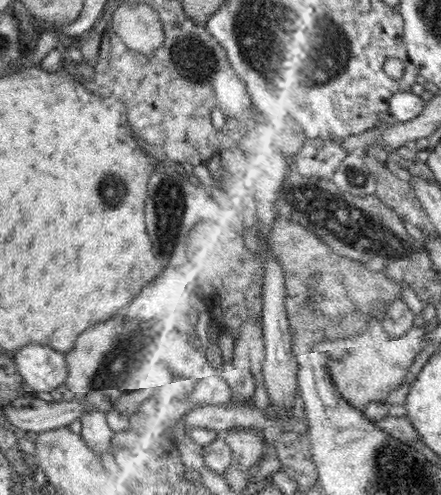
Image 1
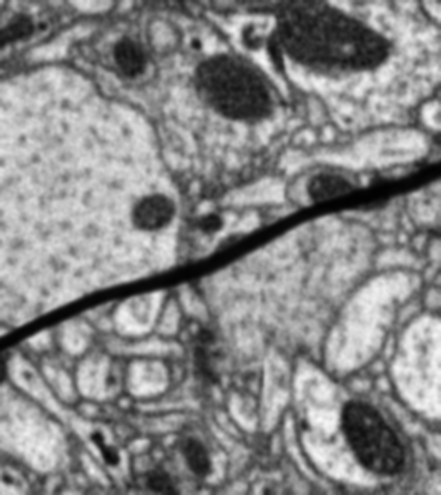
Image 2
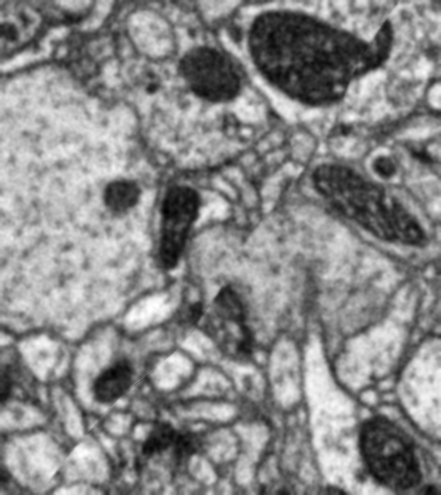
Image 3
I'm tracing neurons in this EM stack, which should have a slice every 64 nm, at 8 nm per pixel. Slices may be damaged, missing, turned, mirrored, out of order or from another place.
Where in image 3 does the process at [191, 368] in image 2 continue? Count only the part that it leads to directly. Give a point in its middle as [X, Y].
[209, 383]

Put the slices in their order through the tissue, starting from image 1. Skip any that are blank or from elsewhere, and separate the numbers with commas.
1, 3, 2

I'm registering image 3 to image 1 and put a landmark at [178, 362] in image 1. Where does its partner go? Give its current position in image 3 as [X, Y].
[204, 357]

